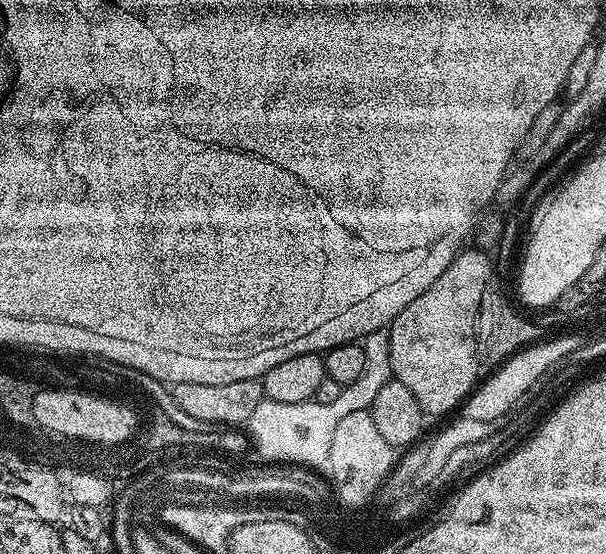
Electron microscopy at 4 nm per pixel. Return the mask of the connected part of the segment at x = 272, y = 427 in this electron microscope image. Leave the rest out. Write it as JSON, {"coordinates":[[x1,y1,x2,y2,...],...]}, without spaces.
{"coordinates":[[388,331,373,332,365,337,363,358,363,374,359,374,356,384,342,387,335,402,324,404,315,399,307,402,261,399,247,422,247,429,249,428,249,440,253,443,254,450,265,459,263,461,279,464,323,464,326,453,331,453,331,437,335,435,335,426,339,426,339,422,355,410,372,409,379,390,394,379]]}

